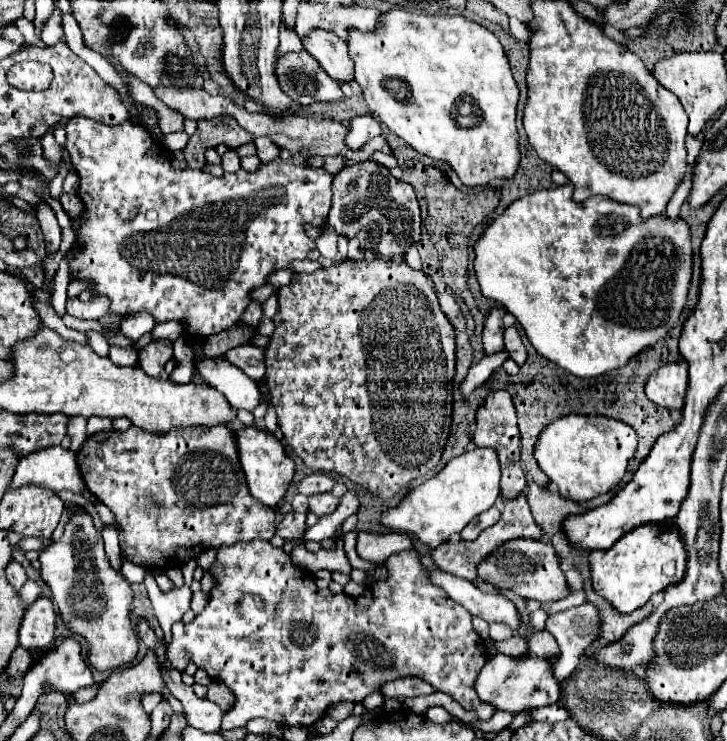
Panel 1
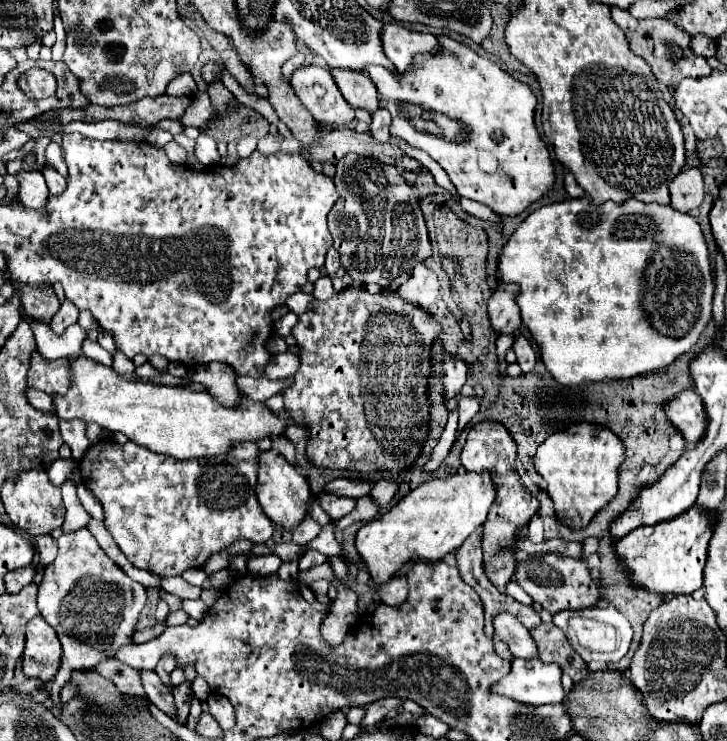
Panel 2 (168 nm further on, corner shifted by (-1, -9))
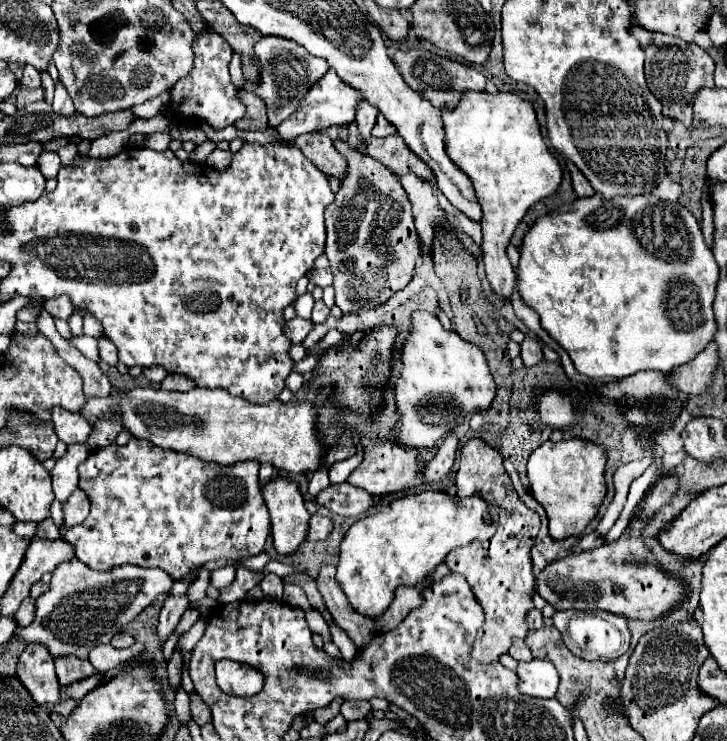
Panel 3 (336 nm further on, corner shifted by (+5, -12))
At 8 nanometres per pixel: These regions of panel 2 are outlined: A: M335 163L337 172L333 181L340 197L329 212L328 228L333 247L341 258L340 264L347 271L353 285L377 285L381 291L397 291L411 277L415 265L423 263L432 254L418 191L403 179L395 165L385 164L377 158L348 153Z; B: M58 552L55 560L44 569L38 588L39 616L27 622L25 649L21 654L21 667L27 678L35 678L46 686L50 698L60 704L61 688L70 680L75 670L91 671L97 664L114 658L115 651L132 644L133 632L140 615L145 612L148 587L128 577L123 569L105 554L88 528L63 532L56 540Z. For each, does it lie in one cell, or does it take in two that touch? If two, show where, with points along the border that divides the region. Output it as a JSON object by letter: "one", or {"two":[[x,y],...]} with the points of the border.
{"A":"one","B":{"two":[[39,616],[54,631],[61,647],[60,665],[55,678],[46,686]]}}

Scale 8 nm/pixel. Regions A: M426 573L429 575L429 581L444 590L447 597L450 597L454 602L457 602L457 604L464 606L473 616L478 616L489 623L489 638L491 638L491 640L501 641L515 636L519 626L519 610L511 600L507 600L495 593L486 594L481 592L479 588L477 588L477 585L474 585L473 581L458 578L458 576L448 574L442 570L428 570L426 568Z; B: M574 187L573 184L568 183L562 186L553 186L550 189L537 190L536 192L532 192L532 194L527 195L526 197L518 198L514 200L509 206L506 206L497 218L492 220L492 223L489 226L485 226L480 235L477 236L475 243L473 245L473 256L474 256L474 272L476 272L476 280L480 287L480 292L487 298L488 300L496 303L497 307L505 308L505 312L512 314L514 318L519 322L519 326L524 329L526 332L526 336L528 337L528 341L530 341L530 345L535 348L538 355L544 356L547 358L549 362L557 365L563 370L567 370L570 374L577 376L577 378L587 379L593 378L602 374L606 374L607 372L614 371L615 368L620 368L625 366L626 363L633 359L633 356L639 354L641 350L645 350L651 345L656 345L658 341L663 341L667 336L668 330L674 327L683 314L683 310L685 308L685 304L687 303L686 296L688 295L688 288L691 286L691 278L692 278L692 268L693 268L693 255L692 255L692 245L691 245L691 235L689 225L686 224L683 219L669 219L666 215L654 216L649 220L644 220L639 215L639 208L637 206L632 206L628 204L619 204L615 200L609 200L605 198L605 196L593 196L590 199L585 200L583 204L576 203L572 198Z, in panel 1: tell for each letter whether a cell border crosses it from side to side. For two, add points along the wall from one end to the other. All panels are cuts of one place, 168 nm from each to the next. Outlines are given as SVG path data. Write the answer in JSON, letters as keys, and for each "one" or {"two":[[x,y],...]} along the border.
{"A":{"two":[[489,623],[505,623],[515,633]]},"B":"one"}

